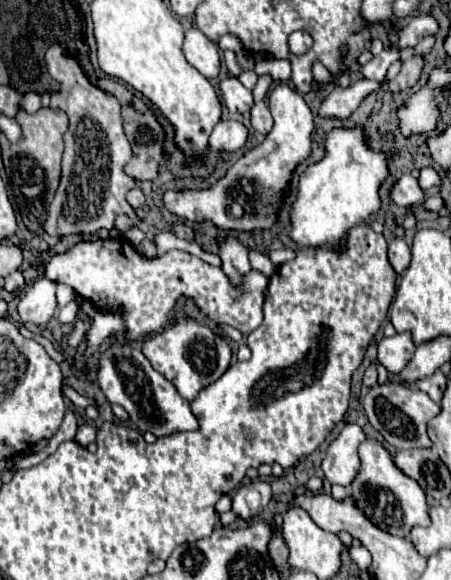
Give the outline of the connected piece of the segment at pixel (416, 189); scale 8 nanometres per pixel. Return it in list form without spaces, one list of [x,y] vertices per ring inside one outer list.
[[[403,175],[399,179],[399,183],[395,183],[395,187],[391,189],[391,199],[397,203],[397,205],[403,205],[403,207],[411,207],[411,205],[417,205],[425,199],[425,193],[423,189],[419,187],[419,181],[411,175]]]

